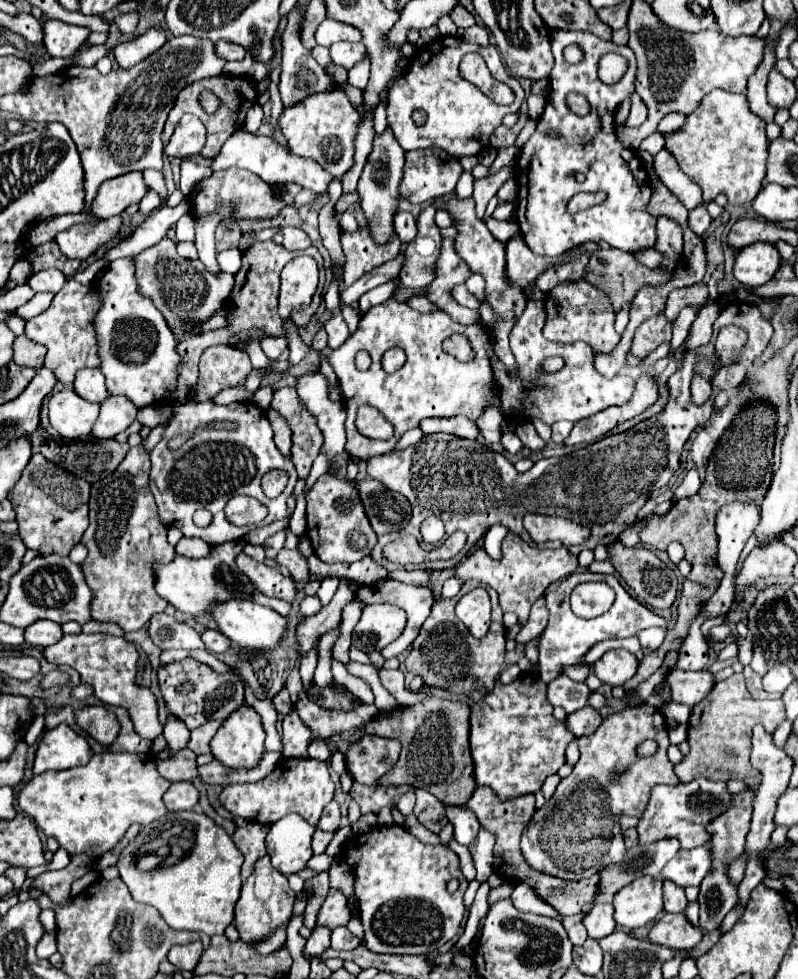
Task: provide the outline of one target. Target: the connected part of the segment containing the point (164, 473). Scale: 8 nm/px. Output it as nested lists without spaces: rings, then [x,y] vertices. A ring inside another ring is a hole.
[[[191,399],[191,401],[175,407],[173,413],[175,413],[175,417],[169,423],[169,427],[165,429],[163,439],[151,451],[151,475],[149,475],[151,477],[151,491],[153,491],[155,503],[159,507],[159,519],[165,527],[177,527],[183,533],[183,537],[201,537],[209,545],[221,545],[221,543],[227,543],[227,541],[237,541],[237,539],[245,537],[245,531],[231,525],[225,519],[225,513],[223,513],[223,507],[225,507],[227,499],[231,499],[231,495],[249,495],[249,497],[259,499],[263,505],[267,505],[269,507],[269,521],[265,521],[265,525],[273,523],[275,519],[285,519],[289,515],[287,499],[293,495],[293,489],[295,489],[295,483],[297,483],[297,471],[295,471],[293,461],[287,459],[277,449],[277,445],[273,443],[273,429],[267,421],[265,411],[261,411],[255,403],[249,403],[249,401],[231,403],[231,405],[217,405],[217,403],[211,403],[211,401],[199,403],[199,401]],[[213,421],[231,421],[237,427],[235,429],[209,429],[207,425],[213,423]],[[179,433],[191,433],[193,437],[189,441],[185,441],[183,447],[173,451],[173,449],[169,449],[169,439],[173,439]],[[269,469],[285,469],[289,473],[289,483],[285,487],[285,493],[279,495],[275,501],[267,499],[261,491],[261,477]],[[197,509],[207,509],[207,511],[213,513],[213,521],[207,529],[199,529],[193,523],[193,513]]]

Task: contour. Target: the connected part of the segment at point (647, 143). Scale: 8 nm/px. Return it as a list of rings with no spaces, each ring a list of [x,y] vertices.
[[[655,133],[644,139],[639,149],[646,150],[652,155],[656,155],[659,151],[664,148],[664,144],[664,137],[659,133]]]

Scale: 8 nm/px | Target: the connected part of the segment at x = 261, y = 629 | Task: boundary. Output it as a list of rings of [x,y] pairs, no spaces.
[[[231,599],[227,603],[219,603],[215,605],[215,609],[211,609],[211,617],[217,621],[219,631],[229,637],[229,641],[239,647],[239,649],[249,649],[249,651],[271,651],[277,645],[281,645],[281,641],[285,639],[289,621],[287,617],[271,611],[269,607],[263,607],[259,603],[253,601],[239,601],[239,599]]]

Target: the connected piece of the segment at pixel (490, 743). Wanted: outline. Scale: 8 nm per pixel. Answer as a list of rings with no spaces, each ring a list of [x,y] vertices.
[[[519,675],[511,685],[497,681],[493,693],[471,707],[471,753],[477,785],[491,787],[501,799],[537,793],[543,781],[565,763],[565,749],[575,739],[563,721],[553,717],[545,683],[537,675]]]

